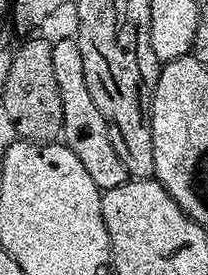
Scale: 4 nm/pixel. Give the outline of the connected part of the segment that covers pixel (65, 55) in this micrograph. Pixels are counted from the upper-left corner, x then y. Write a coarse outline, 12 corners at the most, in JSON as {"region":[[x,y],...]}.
{"region":[[77,39],[53,41],[61,139],[103,190],[128,177]]}

